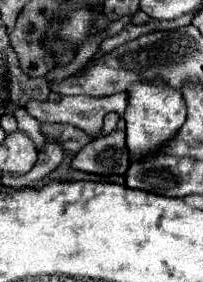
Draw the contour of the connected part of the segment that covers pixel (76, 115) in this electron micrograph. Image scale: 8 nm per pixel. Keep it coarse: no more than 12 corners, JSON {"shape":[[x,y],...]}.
{"shape":[[127,94],[31,102],[39,122],[71,124],[97,138],[103,116],[123,116]]}

